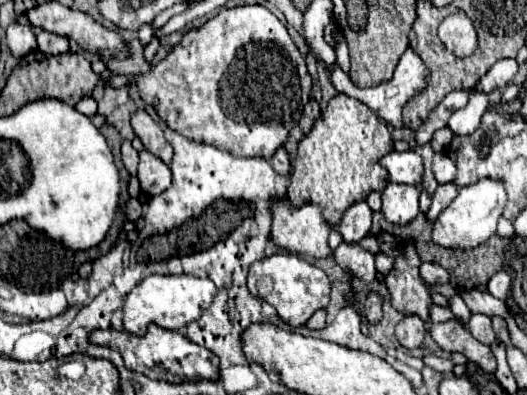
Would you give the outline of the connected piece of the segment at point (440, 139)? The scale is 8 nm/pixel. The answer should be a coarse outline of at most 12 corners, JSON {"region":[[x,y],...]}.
{"region":[[448,128],[434,132],[432,150],[444,152],[452,140]]}

